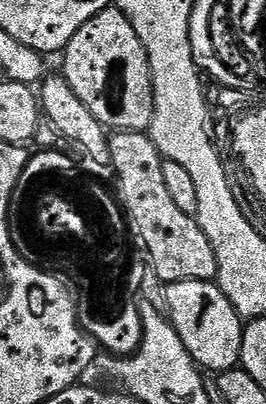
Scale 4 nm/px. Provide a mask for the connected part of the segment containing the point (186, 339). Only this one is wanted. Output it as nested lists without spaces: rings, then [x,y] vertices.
[[[197,279],[167,286],[167,316],[193,362],[204,369],[209,367],[213,373],[233,370],[240,363],[245,324],[224,290],[215,282]]]

